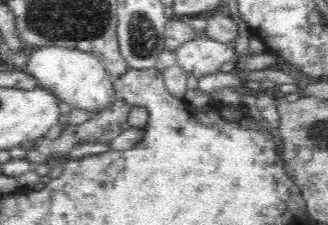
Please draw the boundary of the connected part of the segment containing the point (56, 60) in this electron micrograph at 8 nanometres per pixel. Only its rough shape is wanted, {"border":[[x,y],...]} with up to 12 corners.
{"border":[[27,53],[26,73],[59,103],[94,115],[117,101],[91,53]]}

